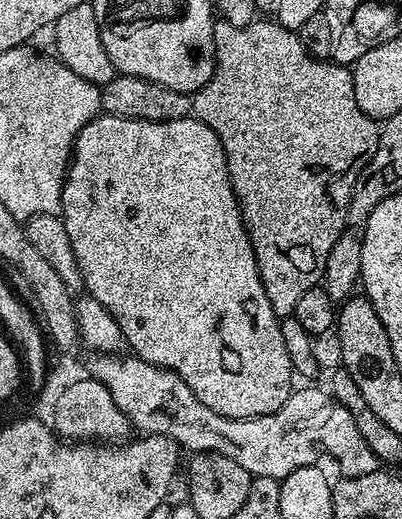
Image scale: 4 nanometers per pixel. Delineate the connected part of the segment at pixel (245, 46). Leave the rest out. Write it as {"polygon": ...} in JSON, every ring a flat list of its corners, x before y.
{"polygon":[[222,21,214,24,215,71,204,87,194,92,193,115,194,118,200,119,215,130,223,146,223,152,227,158,227,168,231,174,233,193,239,202,239,208,243,214,243,224,247,226,253,253,257,257,259,276,265,285,265,297,269,297,269,305,275,315,291,317,294,316,297,309,297,301,301,301,301,297,305,297,305,293,309,293,309,289,318,287,323,282,325,261,329,261,329,253,332,251,333,245,337,245,337,237,341,237,341,233,347,228,347,210,355,182,365,169,365,165,369,165,373,153,377,153,377,141,381,127,376,120,370,119,365,114,361,105,357,105,357,93,353,93,350,66,316,59,303,48,303,43,296,32,285,29,278,21,270,22,256,21,244,27,229,25]]}

